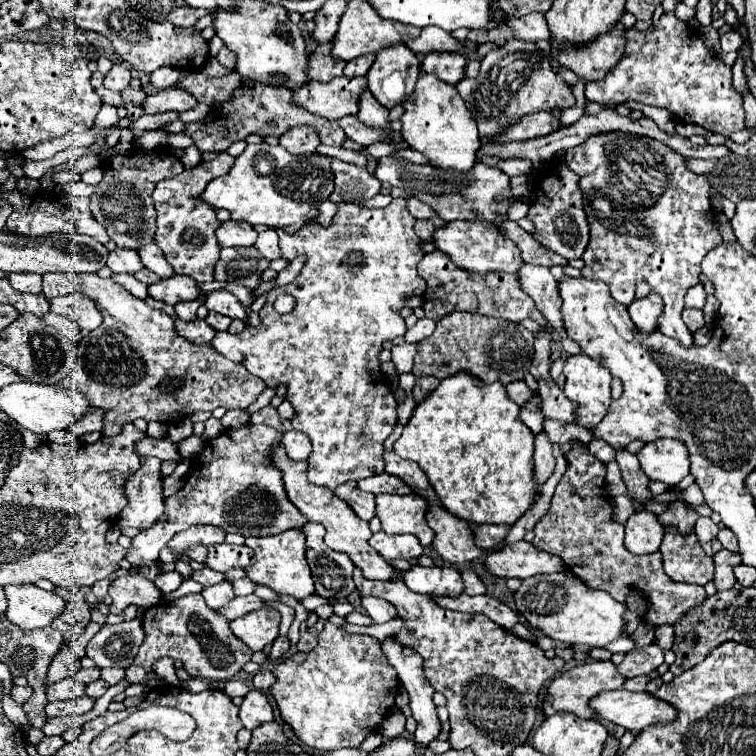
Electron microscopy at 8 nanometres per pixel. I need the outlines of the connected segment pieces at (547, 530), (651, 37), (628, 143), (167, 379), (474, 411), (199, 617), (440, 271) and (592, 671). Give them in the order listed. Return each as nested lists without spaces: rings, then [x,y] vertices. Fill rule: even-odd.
[[[574,448],[566,454],[568,468],[556,486],[548,514],[534,528],[534,544],[540,550],[562,556],[566,568],[582,578],[588,586],[610,592],[624,602],[630,588],[644,592],[650,598],[646,622],[652,626],[674,624],[686,610],[702,604],[706,598],[704,586],[680,584],[670,580],[662,568],[660,552],[650,556],[634,556],[624,546],[624,526],[612,520],[612,500],[604,490],[606,466],[596,460],[586,448]]]
[[[674,12],[662,14],[660,22],[644,32],[626,30],[624,38],[626,50],[616,68],[606,78],[586,84],[588,100],[614,106],[626,100],[638,100],[666,108],[680,122],[692,122],[722,136],[732,136],[744,128],[746,114],[742,98],[732,86],[732,68],[710,52],[700,34],[678,20]]]
[[[602,132],[586,138],[586,142],[570,148],[566,152],[568,168],[578,174],[580,190],[584,194],[584,212],[590,226],[590,242],[582,256],[584,268],[580,270],[584,278],[602,280],[614,300],[620,304],[630,304],[636,292],[636,284],[646,280],[652,292],[664,300],[664,316],[660,318],[660,332],[678,340],[682,346],[692,346],[694,338],[682,322],[682,308],[686,292],[700,282],[700,262],[718,244],[722,244],[720,232],[712,220],[712,204],[708,198],[710,184],[706,176],[696,174],[686,168],[684,158],[668,148],[666,144],[622,132]]]
[[[44,274],[42,278],[44,294],[48,300],[66,292],[82,292],[96,302],[96,308],[104,316],[104,322],[78,342],[78,364],[62,380],[66,388],[76,388],[84,392],[88,400],[92,400],[92,406],[106,408],[102,428],[104,436],[116,436],[124,424],[134,422],[136,418],[172,424],[188,418],[192,412],[198,410],[212,412],[218,406],[224,406],[228,410],[246,408],[266,388],[266,384],[260,378],[252,376],[242,364],[224,358],[220,352],[214,350],[212,344],[194,344],[182,338],[174,328],[176,324],[172,316],[164,314],[162,310],[150,308],[144,300],[132,296],[124,286],[116,284],[112,278],[100,278],[98,274]]]
[[[456,372],[444,380],[440,380],[438,388],[432,390],[422,402],[416,404],[414,408],[414,414],[412,418],[406,422],[404,426],[404,432],[402,436],[394,442],[394,452],[404,458],[404,460],[412,460],[416,462],[428,476],[432,488],[436,490],[440,502],[444,504],[446,510],[450,510],[452,514],[456,514],[458,518],[470,522],[470,524],[498,524],[498,522],[508,522],[508,524],[514,524],[528,508],[530,504],[534,502],[534,484],[532,484],[532,452],[534,452],[534,434],[528,432],[528,428],[522,424],[522,420],[518,418],[520,414],[520,406],[516,402],[512,402],[508,398],[508,392],[506,392],[506,386],[500,384],[500,382],[494,382],[494,384],[484,384],[480,378],[468,374],[468,372]]]
[[[186,594],[178,600],[164,600],[148,608],[142,616],[142,628],[146,638],[134,658],[134,664],[142,666],[150,676],[148,686],[156,686],[156,672],[152,666],[164,656],[180,660],[190,676],[204,680],[230,680],[252,656],[252,650],[232,636],[228,620],[208,608],[202,594]]]
[[[440,250],[424,254],[424,258],[418,262],[418,274],[428,284],[424,292],[422,310],[428,318],[436,322],[452,314],[454,310],[460,310],[460,312],[478,312],[478,314],[502,318],[508,322],[522,322],[526,318],[536,318],[538,324],[548,326],[548,320],[536,310],[534,300],[526,292],[522,292],[514,276],[476,276],[472,272],[464,272],[462,268],[456,268],[450,256]]]
[[[602,660],[584,662],[584,664],[574,666],[572,670],[564,672],[552,680],[552,684],[548,686],[546,700],[544,700],[544,712],[546,712],[546,716],[556,714],[556,712],[572,712],[580,718],[592,718],[594,710],[590,708],[590,700],[604,690],[624,688],[624,682],[626,682],[626,678],[620,676],[618,666],[614,662],[610,662],[610,660],[606,660],[606,662],[602,662]]]

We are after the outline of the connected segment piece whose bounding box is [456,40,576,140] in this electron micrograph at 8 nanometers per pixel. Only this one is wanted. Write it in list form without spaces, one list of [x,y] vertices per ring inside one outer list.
[[[508,40],[504,46],[488,52],[482,60],[476,82],[478,84],[464,84],[462,80],[456,88],[466,102],[466,108],[474,116],[482,140],[498,136],[504,124],[510,124],[524,114],[550,110],[554,106],[568,108],[576,102],[572,88],[558,72],[554,72],[550,56],[546,56],[534,42]]]

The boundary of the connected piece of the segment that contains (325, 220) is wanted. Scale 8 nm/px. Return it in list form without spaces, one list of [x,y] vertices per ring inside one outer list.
[[[324,200],[322,204],[320,204],[320,208],[318,208],[318,222],[320,224],[330,224],[330,218],[334,216],[334,212],[336,212],[336,206],[332,204],[332,202],[328,202],[328,200]]]

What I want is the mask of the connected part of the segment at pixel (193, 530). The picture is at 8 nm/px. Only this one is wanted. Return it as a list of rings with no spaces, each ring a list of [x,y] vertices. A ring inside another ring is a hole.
[[[190,526],[188,530],[182,530],[174,534],[174,538],[168,542],[168,548],[174,552],[188,552],[194,546],[210,546],[210,544],[220,544],[224,542],[226,532],[216,526]]]

